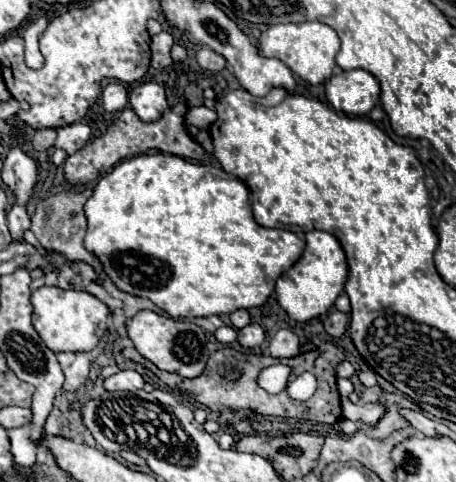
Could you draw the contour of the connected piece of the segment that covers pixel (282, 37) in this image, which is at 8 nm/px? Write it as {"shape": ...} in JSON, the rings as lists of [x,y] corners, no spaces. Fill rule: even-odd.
{"shape":[[[321,21],[279,23],[279,25],[271,25],[267,31],[261,33],[257,47],[263,57],[281,59],[299,79],[303,79],[311,85],[319,85],[333,75],[335,55],[339,51],[339,37],[329,25],[325,25]]]}

